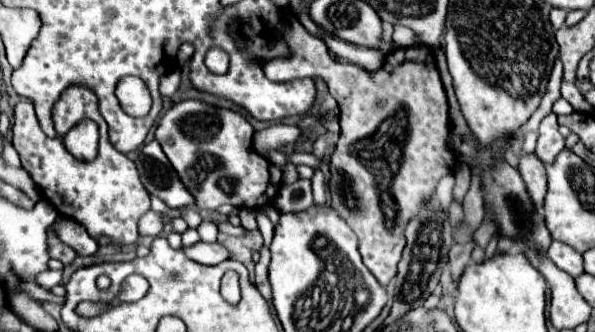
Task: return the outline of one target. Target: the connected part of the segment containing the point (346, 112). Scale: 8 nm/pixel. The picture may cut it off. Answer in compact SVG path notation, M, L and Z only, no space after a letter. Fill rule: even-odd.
M288 17L286 29L288 47L292 47L294 55L278 61L268 61L264 73L270 81L294 81L294 79L322 77L330 87L330 93L340 107L340 139L330 157L330 205L332 209L350 225L350 229L358 237L358 251L362 255L364 265L378 279L382 287L386 287L394 275L396 265L402 257L404 249L404 229L406 223L416 215L422 201L430 197L442 175L452 173L454 169L454 151L448 147L448 101L446 93L432 57L430 47L412 45L398 47L396 51L386 55L386 61L376 71L366 71L354 63L340 63L328 55L328 49L322 39L310 35L296 17ZM346 199L354 199L354 207L346 205Z

